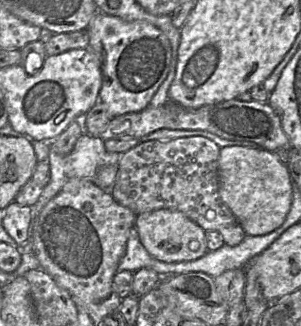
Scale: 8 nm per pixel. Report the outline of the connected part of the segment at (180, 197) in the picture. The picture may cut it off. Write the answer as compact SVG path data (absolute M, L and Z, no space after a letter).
M203 136L140 142L121 154L112 195L118 203L128 207L135 214L157 209L181 211L205 231L219 231L225 244L238 245L247 236L247 233L219 194L219 153L220 147Z

